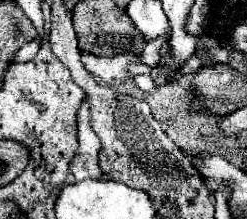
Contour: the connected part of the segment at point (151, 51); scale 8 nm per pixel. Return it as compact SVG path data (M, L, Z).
M155 38L155 40L147 42L145 50L141 52L141 62L147 64L149 68L157 68L159 58L161 58L161 50L159 50L161 46L163 46L163 38Z

